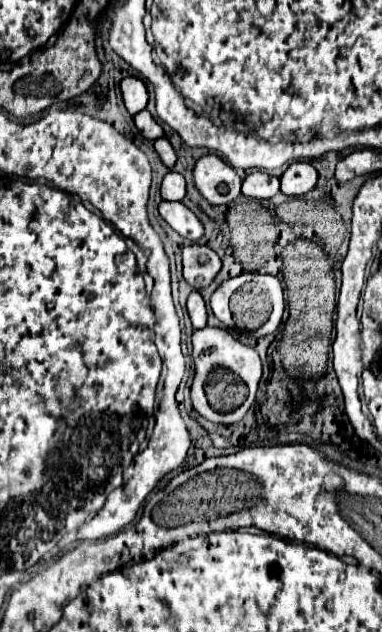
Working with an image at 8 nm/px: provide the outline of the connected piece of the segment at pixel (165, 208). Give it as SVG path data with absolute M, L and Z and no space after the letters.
M163 201L159 205L159 213L161 217L169 223L171 229L175 229L181 237L189 239L189 241L199 241L203 237L203 225L197 219L197 215L185 207L183 203L171 203L171 201Z

